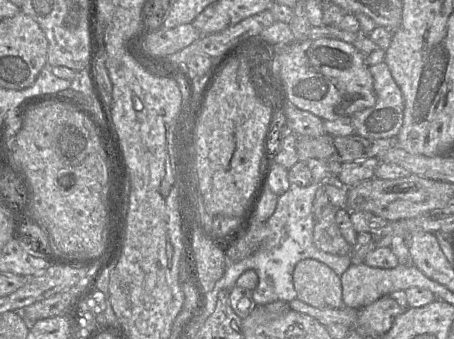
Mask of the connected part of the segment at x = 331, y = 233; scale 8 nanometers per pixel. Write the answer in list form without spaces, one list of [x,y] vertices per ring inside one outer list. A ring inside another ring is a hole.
[[[329,203],[323,210],[321,217],[314,219],[313,243],[317,249],[338,256],[350,255],[353,247],[343,238],[336,223],[337,208]]]

